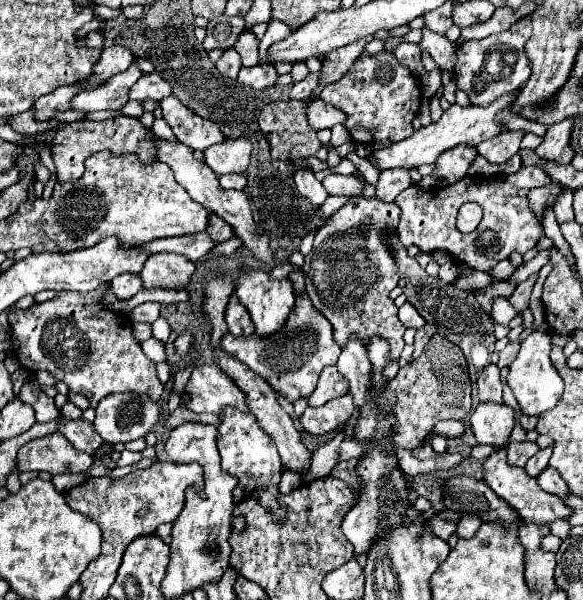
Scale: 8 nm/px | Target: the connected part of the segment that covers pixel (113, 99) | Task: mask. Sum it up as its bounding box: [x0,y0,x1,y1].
[71,64,141,112]

